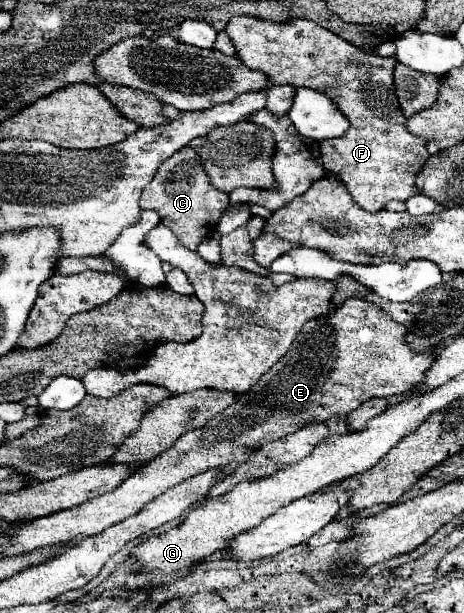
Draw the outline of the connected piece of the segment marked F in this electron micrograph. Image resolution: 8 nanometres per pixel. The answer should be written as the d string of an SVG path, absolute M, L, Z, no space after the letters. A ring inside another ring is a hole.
M234 17L226 33L240 61L250 69L266 73L272 85L324 89L348 117L348 131L334 141L320 141L320 153L324 167L344 181L360 207L380 211L392 199L406 201L420 193L414 179L430 155L422 137L406 129L406 117L394 93L396 57L366 53L306 19L272 23L254 17Z

